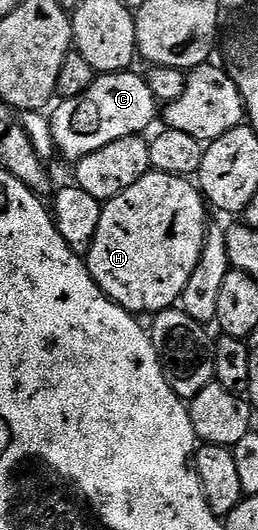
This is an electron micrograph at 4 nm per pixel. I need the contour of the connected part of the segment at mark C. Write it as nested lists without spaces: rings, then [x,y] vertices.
[[[136,71],[106,73],[97,76],[96,82],[86,91],[82,91],[82,95],[65,97],[59,104],[60,106],[53,113],[50,113],[52,134],[56,144],[56,153],[59,156],[64,156],[69,163],[80,161],[86,155],[98,151],[98,147],[106,147],[106,143],[114,143],[118,139],[126,139],[127,137],[141,136],[145,132],[143,129],[150,128],[152,120],[155,117],[157,120],[158,117],[156,96],[150,91],[147,80],[141,74],[139,77]]]

